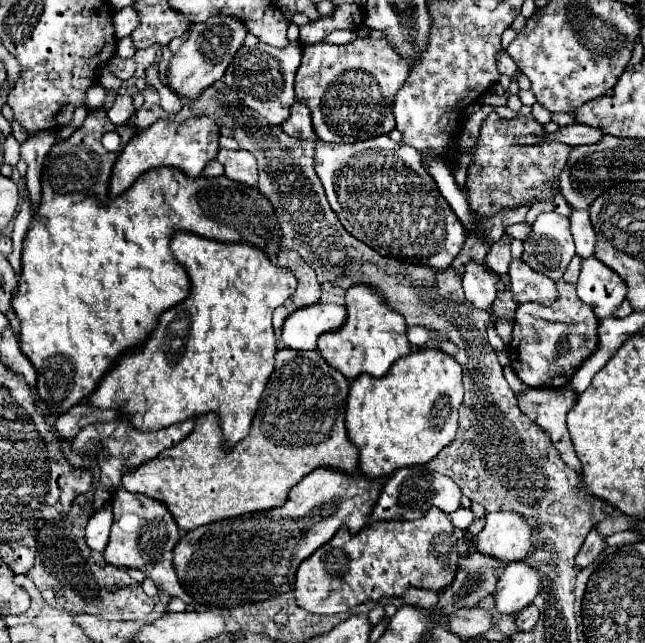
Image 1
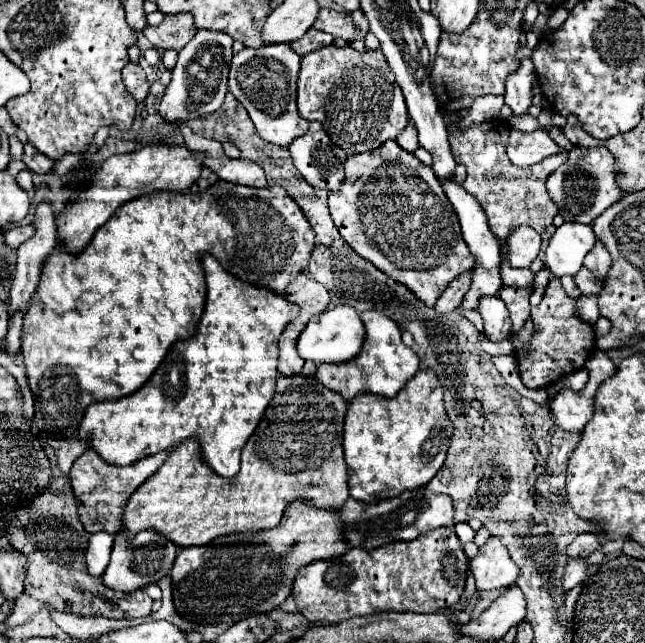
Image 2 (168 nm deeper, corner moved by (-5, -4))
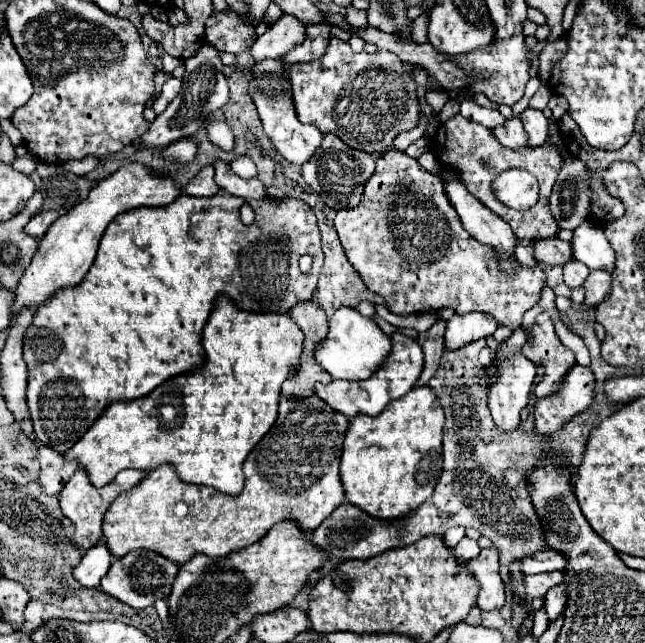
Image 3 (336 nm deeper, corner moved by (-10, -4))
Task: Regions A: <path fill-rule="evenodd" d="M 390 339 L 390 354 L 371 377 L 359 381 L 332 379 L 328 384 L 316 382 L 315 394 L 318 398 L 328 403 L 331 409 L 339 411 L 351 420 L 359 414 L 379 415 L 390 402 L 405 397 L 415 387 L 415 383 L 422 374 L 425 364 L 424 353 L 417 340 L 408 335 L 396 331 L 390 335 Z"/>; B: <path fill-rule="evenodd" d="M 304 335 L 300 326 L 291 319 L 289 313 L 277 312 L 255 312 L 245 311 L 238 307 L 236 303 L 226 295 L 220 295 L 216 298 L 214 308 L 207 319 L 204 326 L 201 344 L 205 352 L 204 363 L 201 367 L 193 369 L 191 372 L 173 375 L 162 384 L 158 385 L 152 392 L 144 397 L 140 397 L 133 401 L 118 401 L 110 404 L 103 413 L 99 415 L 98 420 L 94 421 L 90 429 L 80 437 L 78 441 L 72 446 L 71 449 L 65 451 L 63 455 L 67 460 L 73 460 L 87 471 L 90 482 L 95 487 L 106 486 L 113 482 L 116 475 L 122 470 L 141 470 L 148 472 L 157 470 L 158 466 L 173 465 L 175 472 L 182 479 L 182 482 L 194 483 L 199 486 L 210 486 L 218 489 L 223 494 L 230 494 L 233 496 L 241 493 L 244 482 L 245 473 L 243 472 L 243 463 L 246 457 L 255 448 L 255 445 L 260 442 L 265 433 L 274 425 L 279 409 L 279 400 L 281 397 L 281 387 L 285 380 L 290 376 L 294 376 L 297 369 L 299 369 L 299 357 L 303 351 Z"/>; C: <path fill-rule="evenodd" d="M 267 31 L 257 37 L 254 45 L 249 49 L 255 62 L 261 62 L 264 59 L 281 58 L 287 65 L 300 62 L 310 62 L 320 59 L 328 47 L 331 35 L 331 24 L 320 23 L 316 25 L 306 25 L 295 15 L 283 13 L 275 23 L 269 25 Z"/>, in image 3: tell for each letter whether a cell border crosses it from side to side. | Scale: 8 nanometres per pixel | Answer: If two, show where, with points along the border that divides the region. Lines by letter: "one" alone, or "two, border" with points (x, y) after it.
A: one
B: one
C: two, border (307, 25), (305, 27), (305, 38), (302, 42), (281, 58)

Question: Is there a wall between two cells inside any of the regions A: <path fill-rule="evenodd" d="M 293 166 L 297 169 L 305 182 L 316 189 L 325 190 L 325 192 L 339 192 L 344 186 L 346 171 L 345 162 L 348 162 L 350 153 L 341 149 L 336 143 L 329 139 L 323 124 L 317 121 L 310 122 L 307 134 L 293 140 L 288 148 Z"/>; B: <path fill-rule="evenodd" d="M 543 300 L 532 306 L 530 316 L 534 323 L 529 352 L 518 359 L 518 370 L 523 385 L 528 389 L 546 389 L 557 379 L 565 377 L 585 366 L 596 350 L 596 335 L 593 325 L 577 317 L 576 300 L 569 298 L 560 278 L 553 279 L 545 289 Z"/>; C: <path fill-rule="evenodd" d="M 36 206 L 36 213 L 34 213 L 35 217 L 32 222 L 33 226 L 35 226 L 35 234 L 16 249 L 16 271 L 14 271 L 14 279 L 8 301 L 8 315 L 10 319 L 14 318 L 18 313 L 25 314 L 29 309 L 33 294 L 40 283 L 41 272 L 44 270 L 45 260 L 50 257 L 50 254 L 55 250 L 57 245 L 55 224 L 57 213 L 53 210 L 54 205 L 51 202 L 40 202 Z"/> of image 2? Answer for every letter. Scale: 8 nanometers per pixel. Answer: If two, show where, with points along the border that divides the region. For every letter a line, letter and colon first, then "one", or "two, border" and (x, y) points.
A: one
B: one
C: one

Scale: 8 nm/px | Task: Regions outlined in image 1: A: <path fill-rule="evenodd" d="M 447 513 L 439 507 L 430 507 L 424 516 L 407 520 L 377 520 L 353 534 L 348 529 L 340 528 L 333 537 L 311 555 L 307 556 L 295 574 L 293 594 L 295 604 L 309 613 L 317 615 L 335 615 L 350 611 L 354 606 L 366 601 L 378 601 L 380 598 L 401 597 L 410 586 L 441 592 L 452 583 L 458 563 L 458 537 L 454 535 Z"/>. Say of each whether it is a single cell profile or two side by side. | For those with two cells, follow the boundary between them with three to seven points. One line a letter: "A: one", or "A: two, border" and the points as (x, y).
A: one

